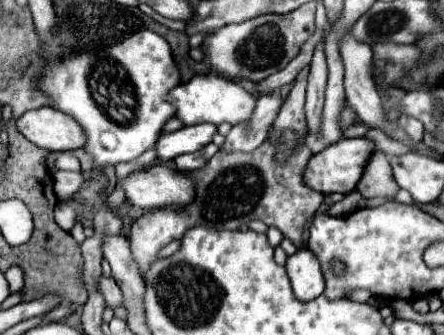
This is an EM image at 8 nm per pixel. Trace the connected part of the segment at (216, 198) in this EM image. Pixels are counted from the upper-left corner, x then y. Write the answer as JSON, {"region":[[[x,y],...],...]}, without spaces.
{"region":[[[309,66],[303,68],[289,92],[287,102],[283,104],[277,120],[273,122],[269,134],[277,134],[279,130],[291,128],[299,136],[299,144],[293,148],[295,154],[287,160],[287,164],[279,166],[275,164],[273,156],[275,152],[281,152],[281,148],[273,146],[273,142],[265,140],[257,150],[253,152],[217,152],[207,166],[201,170],[185,172],[195,180],[195,200],[185,208],[161,208],[161,210],[149,210],[143,216],[139,216],[131,226],[131,252],[135,256],[135,262],[143,272],[149,270],[149,266],[157,260],[157,252],[167,246],[173,240],[181,240],[185,230],[193,226],[211,226],[217,230],[239,230],[241,226],[249,224],[251,220],[261,220],[267,226],[275,226],[283,232],[285,238],[293,240],[297,248],[303,248],[303,230],[305,224],[315,216],[325,196],[317,190],[309,190],[309,186],[303,182],[303,170],[311,158],[311,150],[303,146],[303,138],[307,134],[305,126],[305,86],[307,86],[307,74]]]}

